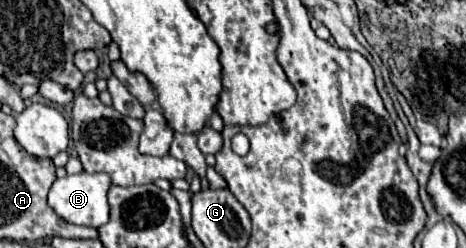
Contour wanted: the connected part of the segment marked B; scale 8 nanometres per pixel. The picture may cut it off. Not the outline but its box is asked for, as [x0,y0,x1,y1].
[48,173,110,227]

